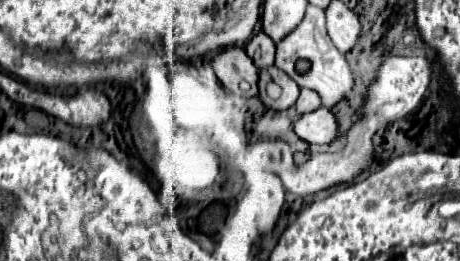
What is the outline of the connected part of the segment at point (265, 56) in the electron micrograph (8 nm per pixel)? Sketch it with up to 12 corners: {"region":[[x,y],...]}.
{"region":[[254,34],[244,50],[258,68],[274,64],[274,42]]}

